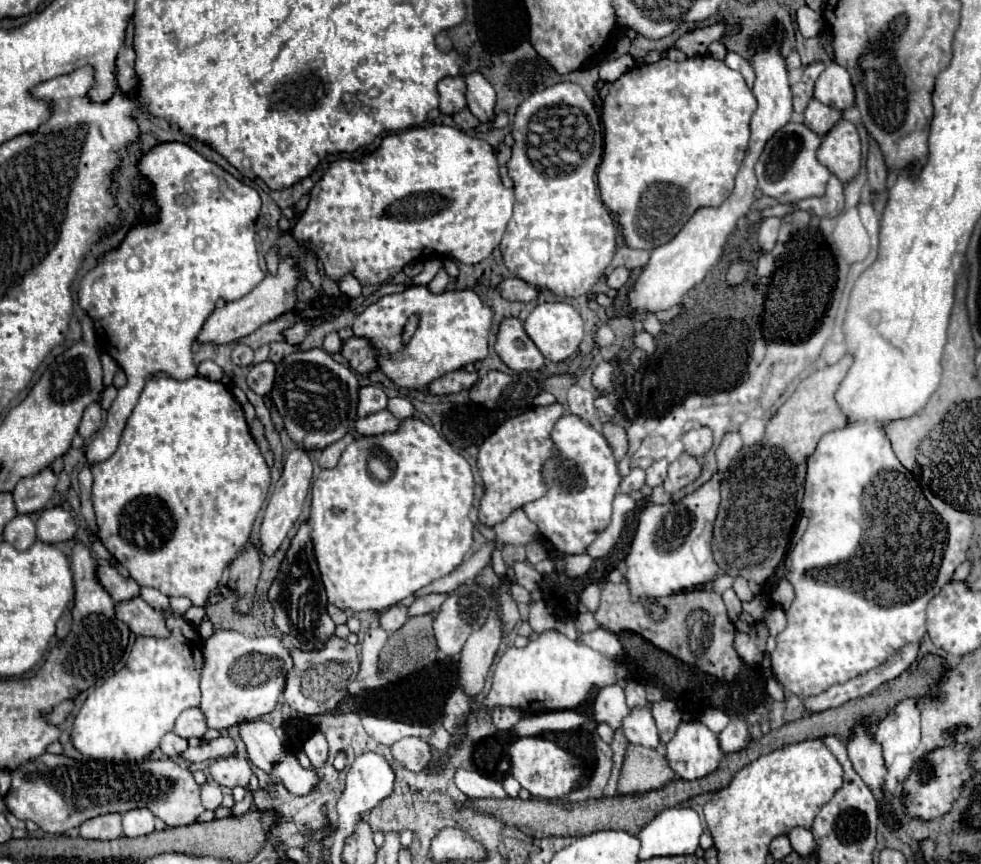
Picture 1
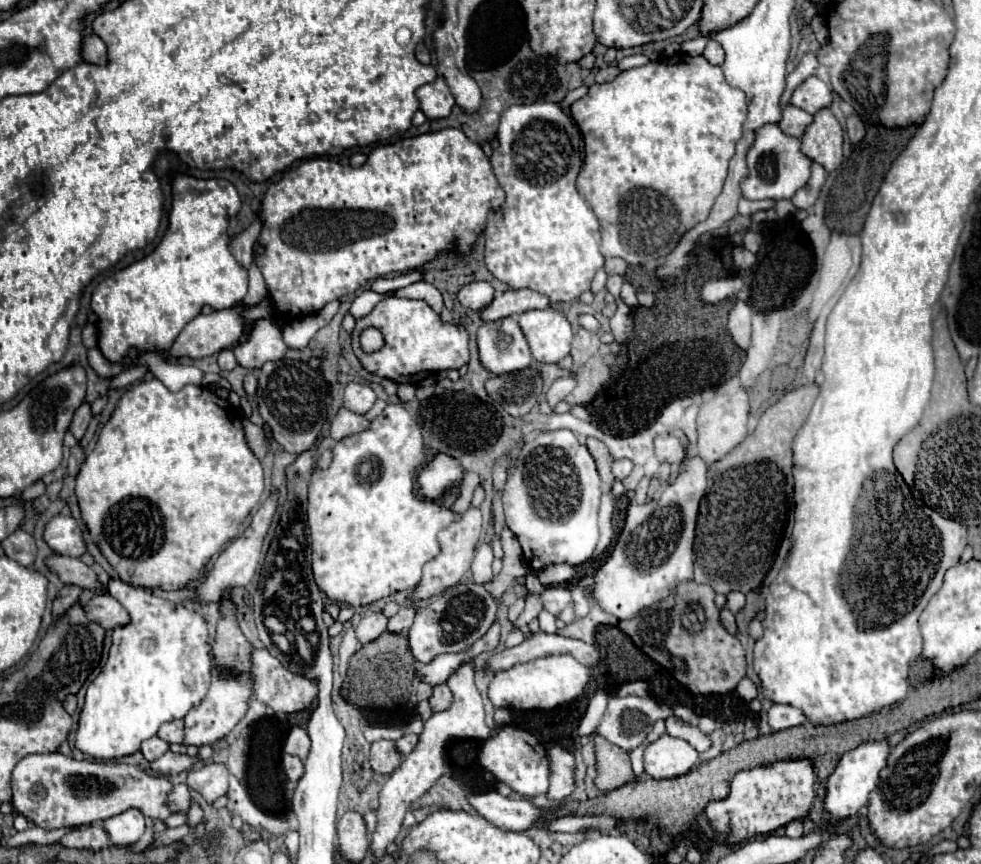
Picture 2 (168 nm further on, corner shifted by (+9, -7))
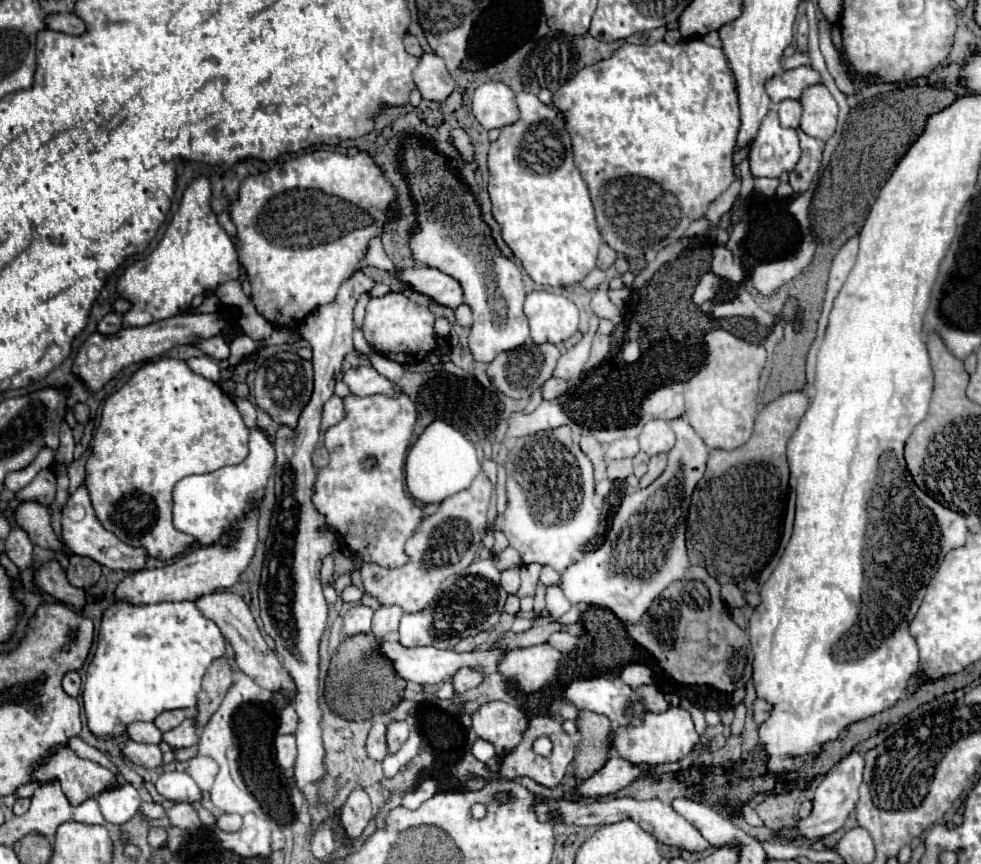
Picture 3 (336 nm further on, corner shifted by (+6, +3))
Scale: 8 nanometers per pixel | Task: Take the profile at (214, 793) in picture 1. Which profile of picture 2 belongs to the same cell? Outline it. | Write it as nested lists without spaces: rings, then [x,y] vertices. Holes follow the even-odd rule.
[[[192,799],[190,801],[190,809],[188,809],[188,825],[198,825],[204,817],[204,809]]]

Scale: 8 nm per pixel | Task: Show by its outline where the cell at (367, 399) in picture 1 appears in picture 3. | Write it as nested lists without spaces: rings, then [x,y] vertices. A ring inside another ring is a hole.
[[[371,365],[351,367],[349,371],[343,373],[343,383],[349,387],[349,391],[353,395],[359,395],[359,397],[367,397],[373,393],[381,393],[381,395],[389,395],[389,397],[403,395],[403,391],[399,389],[397,383],[379,375]]]

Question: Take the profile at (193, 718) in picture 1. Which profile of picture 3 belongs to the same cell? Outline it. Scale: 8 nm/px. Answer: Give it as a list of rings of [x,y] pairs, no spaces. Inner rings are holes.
[[[175,709],[175,711],[163,711],[153,723],[157,725],[157,729],[161,729],[163,733],[177,727],[179,723],[183,723],[187,719],[189,711],[187,709]]]

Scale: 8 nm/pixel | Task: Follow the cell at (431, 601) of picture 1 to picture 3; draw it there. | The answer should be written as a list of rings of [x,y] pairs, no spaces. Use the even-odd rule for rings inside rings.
[[[397,605],[379,607],[373,613],[371,633],[379,641],[397,641],[399,639],[398,627],[401,615],[403,615],[403,609],[397,609]]]

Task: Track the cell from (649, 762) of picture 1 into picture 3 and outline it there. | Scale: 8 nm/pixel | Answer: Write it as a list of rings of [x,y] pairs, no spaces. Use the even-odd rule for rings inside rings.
[[[581,709],[577,729],[581,733],[581,743],[573,759],[573,777],[587,779],[609,759],[607,737],[611,733],[611,721],[601,713]]]

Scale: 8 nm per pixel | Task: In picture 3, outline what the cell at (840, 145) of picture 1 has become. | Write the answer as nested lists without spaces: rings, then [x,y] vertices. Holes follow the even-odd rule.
[[[823,83],[809,85],[803,89],[799,103],[803,105],[801,129],[811,137],[827,141],[837,127],[837,103],[829,89]]]

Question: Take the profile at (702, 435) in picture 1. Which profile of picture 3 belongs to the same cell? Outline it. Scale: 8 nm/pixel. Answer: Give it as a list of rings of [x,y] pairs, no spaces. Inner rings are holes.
[[[659,419],[649,421],[639,435],[641,451],[645,451],[647,455],[667,453],[673,447],[673,441],[675,437],[673,437],[669,421],[659,421]]]

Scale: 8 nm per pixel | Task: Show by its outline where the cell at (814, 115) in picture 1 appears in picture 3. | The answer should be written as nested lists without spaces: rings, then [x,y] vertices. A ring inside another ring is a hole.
[[[793,99],[781,101],[777,105],[777,113],[779,113],[783,127],[793,127],[793,129],[799,127],[799,121],[801,121],[801,103],[799,101],[793,101]]]

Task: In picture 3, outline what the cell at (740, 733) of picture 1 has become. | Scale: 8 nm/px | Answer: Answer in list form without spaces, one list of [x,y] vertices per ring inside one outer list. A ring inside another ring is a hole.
[[[641,685],[641,687],[633,689],[633,693],[639,695],[641,701],[643,701],[643,705],[645,705],[649,711],[653,711],[653,713],[661,713],[661,711],[669,709],[669,705],[665,703],[661,691],[659,691],[655,685]]]

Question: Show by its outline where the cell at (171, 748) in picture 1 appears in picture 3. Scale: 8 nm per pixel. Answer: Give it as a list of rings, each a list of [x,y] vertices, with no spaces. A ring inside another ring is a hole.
[[[143,721],[131,723],[127,725],[127,735],[139,743],[155,743],[155,745],[161,743],[161,731],[153,723],[143,723]]]

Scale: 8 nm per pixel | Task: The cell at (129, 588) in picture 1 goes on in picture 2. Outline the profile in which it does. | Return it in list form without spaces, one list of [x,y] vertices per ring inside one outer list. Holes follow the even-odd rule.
[[[54,555],[50,559],[46,559],[46,565],[50,567],[50,571],[54,571],[62,583],[66,585],[76,585],[80,589],[88,589],[88,591],[96,591],[96,589],[104,589],[104,585],[100,583],[98,575],[84,565],[80,559],[76,557],[64,557],[64,555]]]

